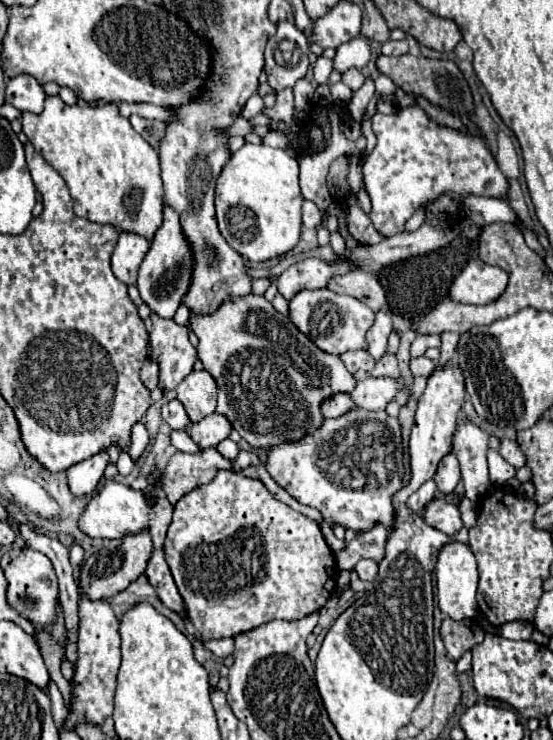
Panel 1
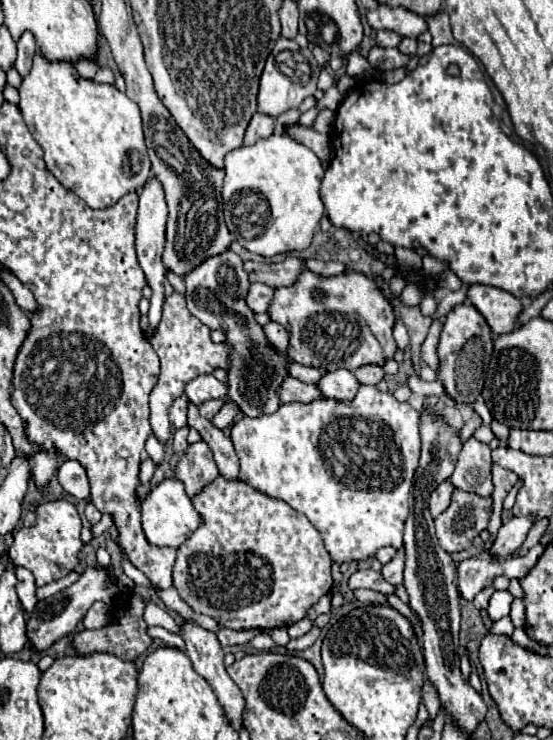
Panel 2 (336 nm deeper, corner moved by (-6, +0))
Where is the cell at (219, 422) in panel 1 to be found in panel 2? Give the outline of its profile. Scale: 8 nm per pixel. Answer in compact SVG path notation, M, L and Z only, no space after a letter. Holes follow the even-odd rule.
M210 399L210 401L204 401L204 403L200 405L200 415L206 417L206 419L212 419L212 417L220 411L222 405L224 405L224 399Z

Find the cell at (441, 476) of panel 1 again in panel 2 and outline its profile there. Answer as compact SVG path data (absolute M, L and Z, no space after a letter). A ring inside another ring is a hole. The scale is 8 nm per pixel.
M444 481L444 483L440 483L434 489L434 493L432 493L430 501L428 501L428 507L430 507L430 515L432 517L436 517L436 515L440 515L440 513L444 513L448 509L450 497L452 497L452 489L454 487L452 487L450 481Z

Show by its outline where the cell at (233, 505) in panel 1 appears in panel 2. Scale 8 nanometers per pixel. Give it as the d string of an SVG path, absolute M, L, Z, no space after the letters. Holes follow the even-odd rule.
M218 477L204 487L192 503L202 515L204 525L178 547L174 587L196 613L210 615L228 629L276 629L304 619L308 607L330 591L332 559L320 533L306 515L292 511L288 503L270 499L244 481L226 481L224 477Z

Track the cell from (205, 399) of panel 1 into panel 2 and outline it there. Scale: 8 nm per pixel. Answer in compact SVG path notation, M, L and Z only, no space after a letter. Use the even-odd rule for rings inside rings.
M198 375L196 379L192 379L186 385L186 397L194 403L194 405L202 405L208 399L220 399L226 397L228 387L218 381L214 375Z

